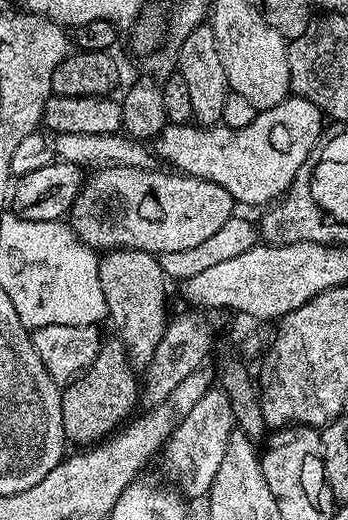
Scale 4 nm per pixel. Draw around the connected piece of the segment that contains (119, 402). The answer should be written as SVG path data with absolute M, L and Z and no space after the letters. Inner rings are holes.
M106 339L101 345L101 353L91 362L91 366L81 373L76 380L64 385L61 393L61 405L63 406L63 418L65 419L65 434L70 441L77 446L91 446L96 442L104 441L114 435L134 415L133 407L139 404L139 376L135 371L129 355L125 352L125 346L120 339Z

